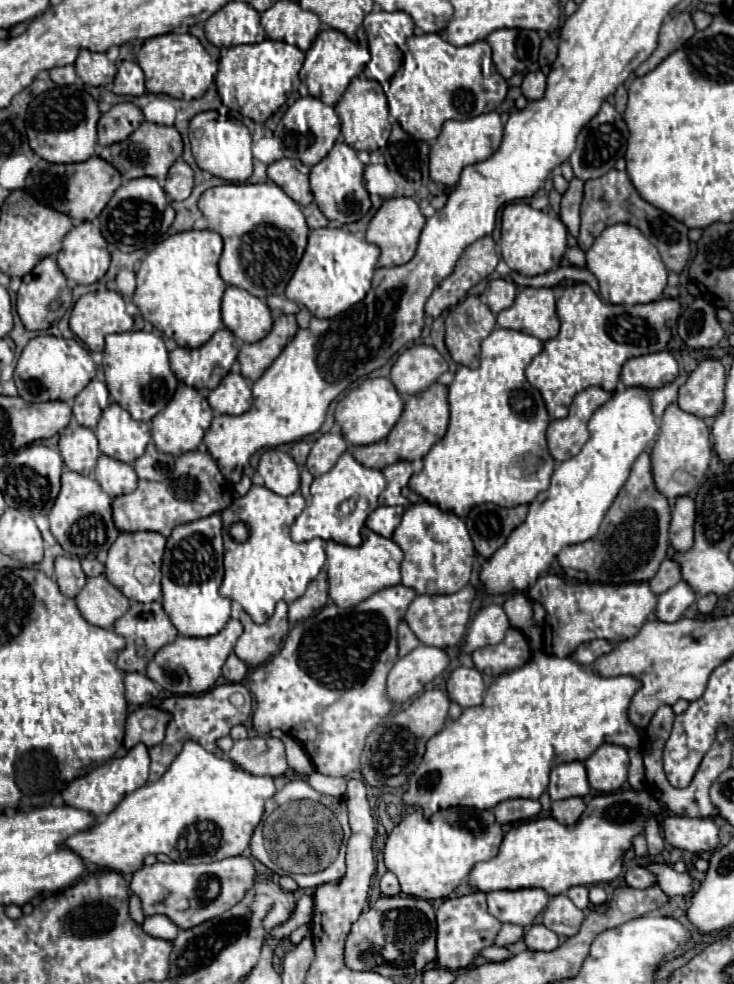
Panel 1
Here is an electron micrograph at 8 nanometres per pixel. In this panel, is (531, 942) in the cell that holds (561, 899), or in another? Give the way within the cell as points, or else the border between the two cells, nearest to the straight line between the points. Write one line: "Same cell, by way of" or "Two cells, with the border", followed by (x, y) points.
Two cells, with the border (539, 921), (544, 926), (546, 926), (546, 928), (549, 928), (550, 930), (552, 930), (552, 932), (555, 932), (562, 939)

